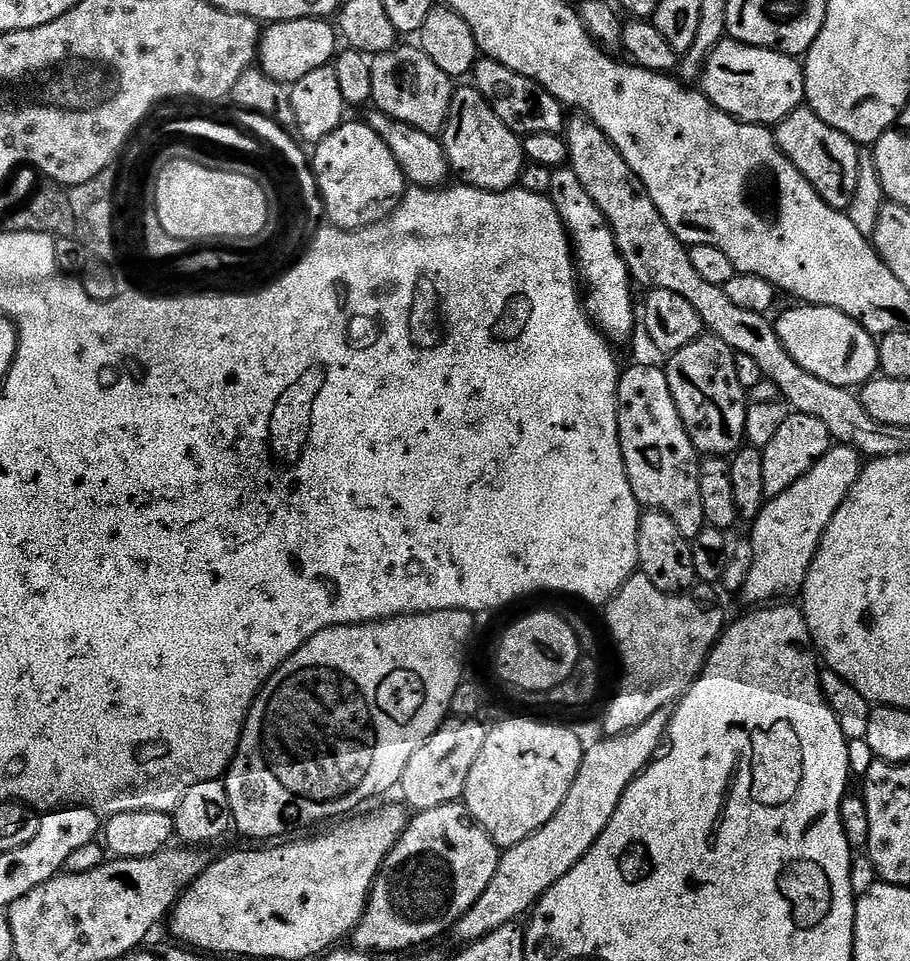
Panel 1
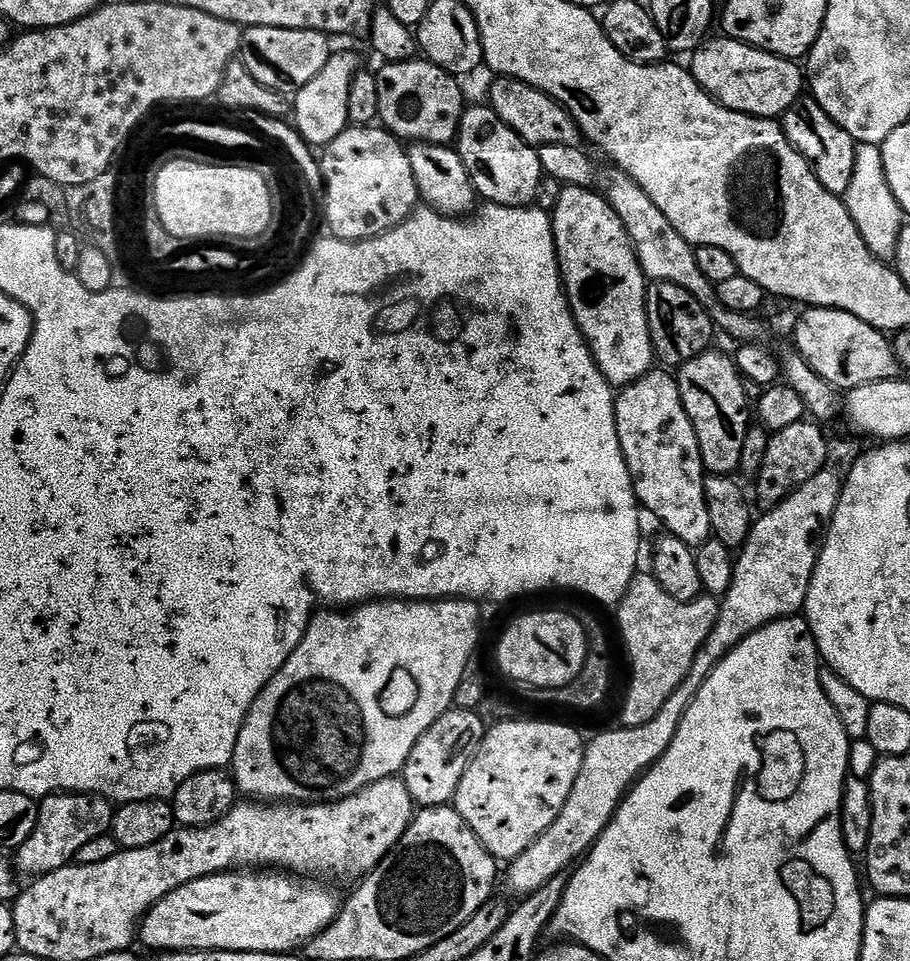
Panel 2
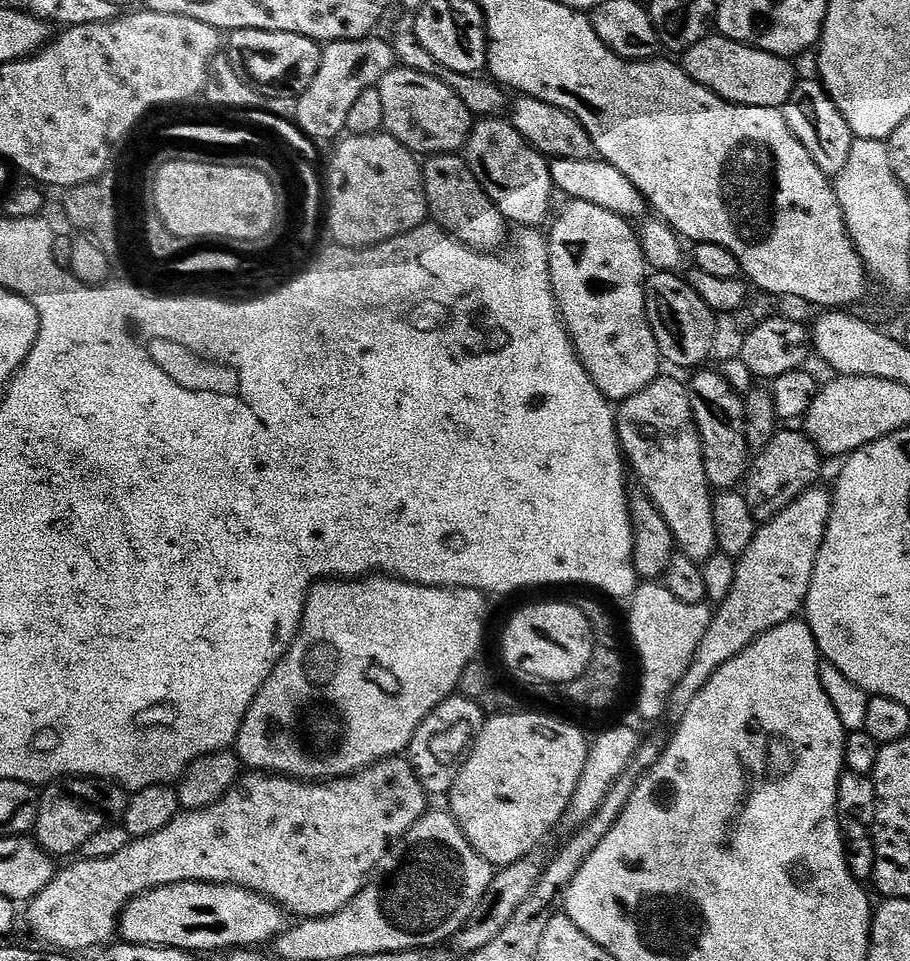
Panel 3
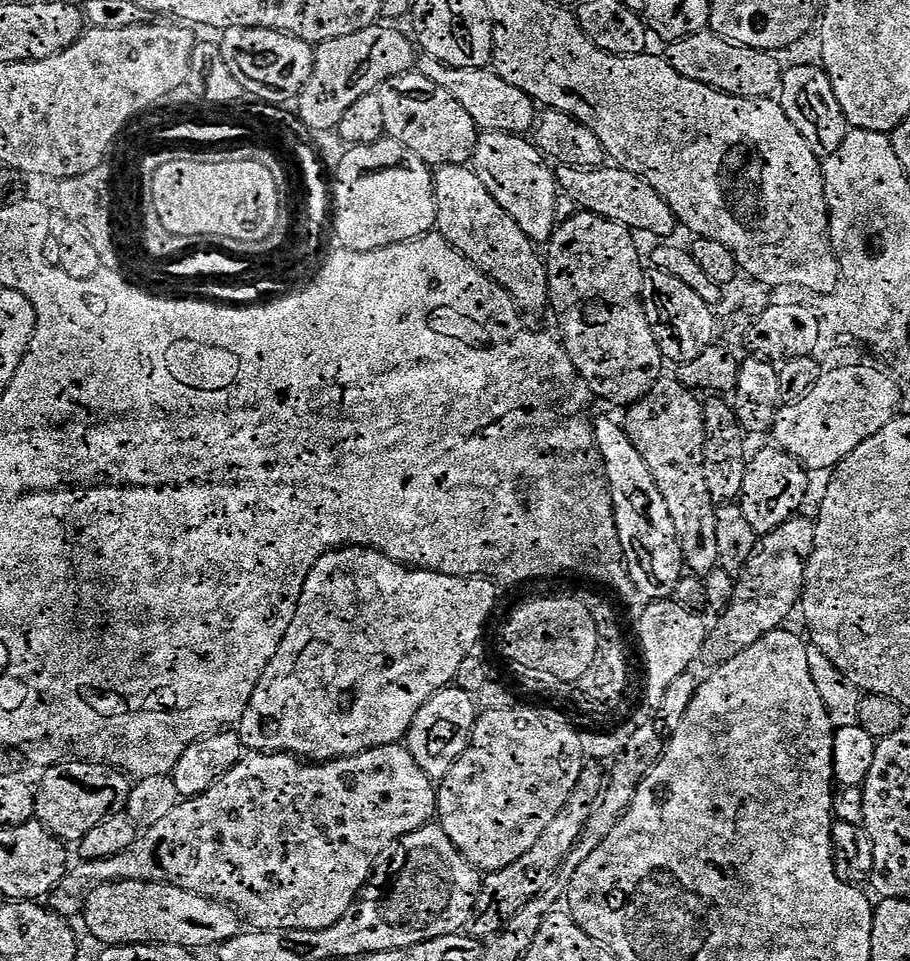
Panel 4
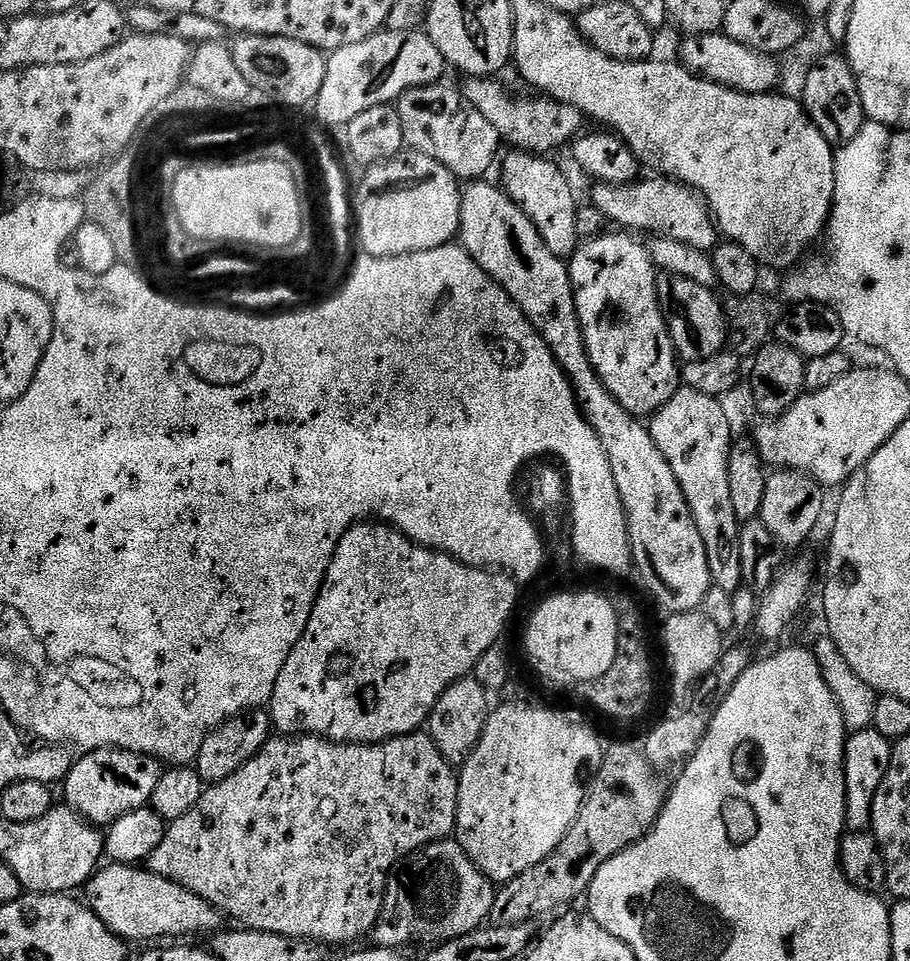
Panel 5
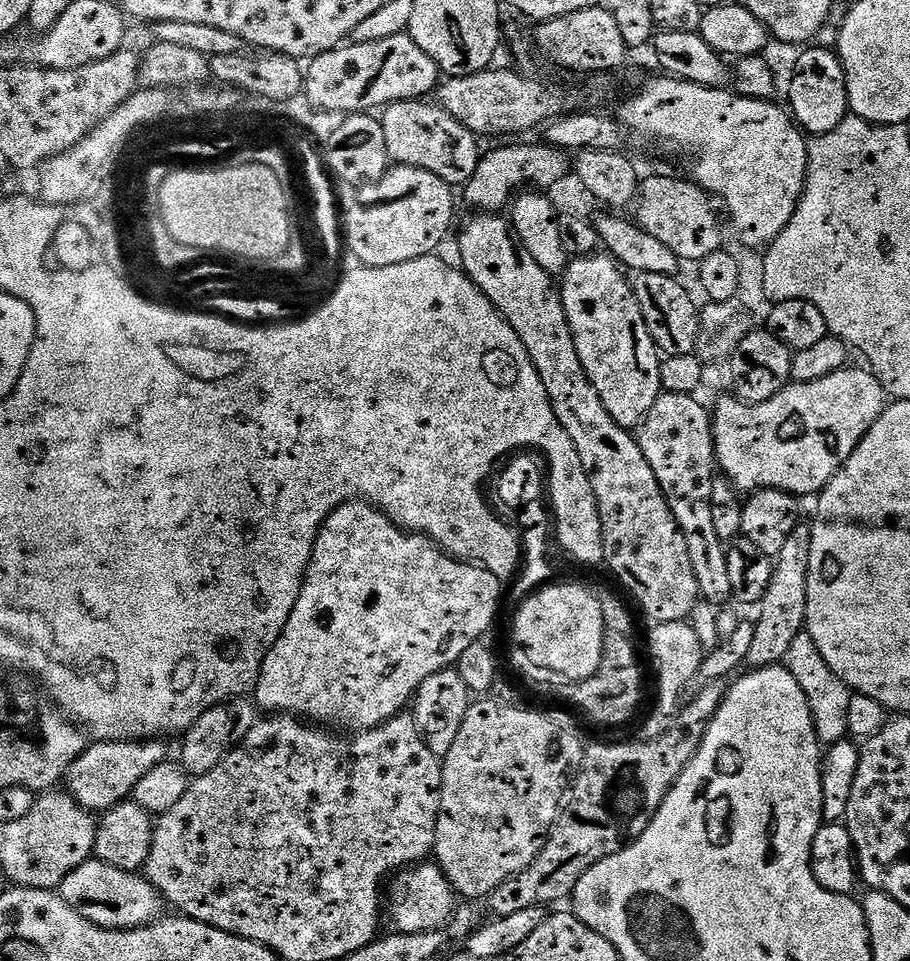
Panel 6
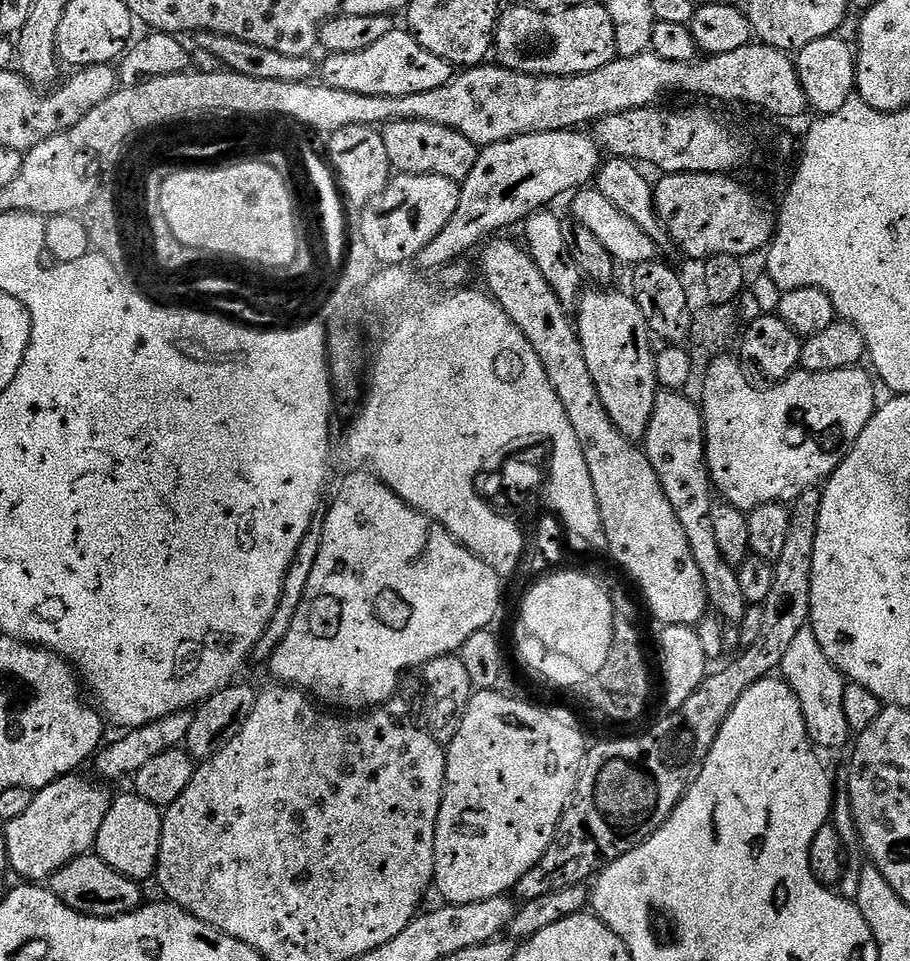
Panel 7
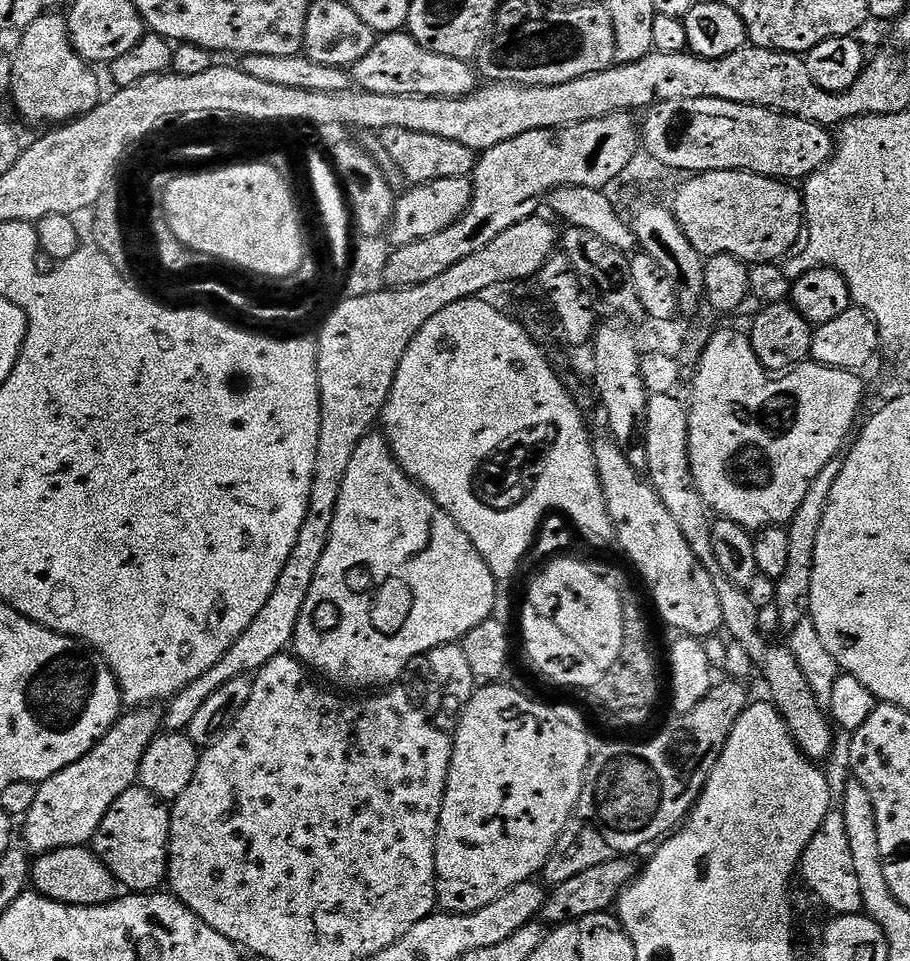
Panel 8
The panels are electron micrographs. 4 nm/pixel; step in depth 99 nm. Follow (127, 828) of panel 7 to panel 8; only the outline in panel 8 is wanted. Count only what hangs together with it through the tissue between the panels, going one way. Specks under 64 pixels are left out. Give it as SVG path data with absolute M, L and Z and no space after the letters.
M133 786L130 790L126 790L126 794L122 794L114 802L114 806L110 806L110 810L106 814L106 818L102 818L102 822L96 831L94 841L94 851L96 857L102 861L109 870L112 871L112 877L116 879L117 885L126 887L136 894L148 894L161 883L165 883L168 875L168 839L170 838L170 826L172 825L172 814L167 803L161 802L154 794L150 794L146 789L139 786Z

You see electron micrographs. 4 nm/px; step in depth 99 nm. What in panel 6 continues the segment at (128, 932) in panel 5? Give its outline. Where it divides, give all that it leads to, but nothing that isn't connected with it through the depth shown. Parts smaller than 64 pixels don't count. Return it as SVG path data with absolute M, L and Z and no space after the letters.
M89 858L85 864L66 874L58 894L77 914L99 928L144 928L161 919L166 912L164 897L149 882L147 875L118 870L118 866L110 866L95 858Z

